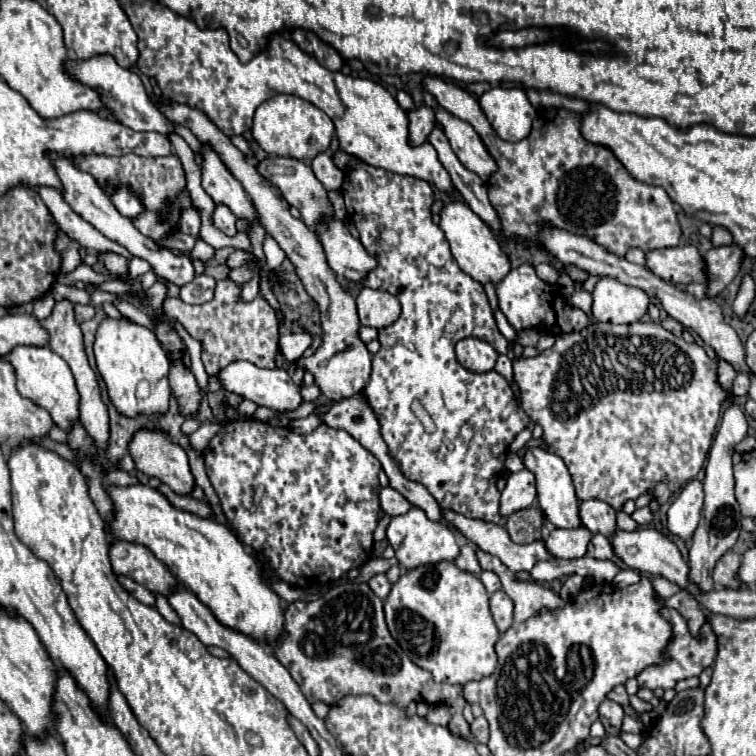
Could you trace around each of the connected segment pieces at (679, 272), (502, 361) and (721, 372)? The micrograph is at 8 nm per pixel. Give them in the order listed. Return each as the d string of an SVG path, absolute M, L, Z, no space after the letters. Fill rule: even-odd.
M692 244L672 246L664 250L652 250L646 256L646 266L666 282L672 284L708 284L706 262L700 250Z
M500 356L498 362L496 362L496 368L494 368L498 374L502 374L508 382L512 382L514 378L514 372L512 372L512 360L508 356Z
M718 358L718 382L720 382L720 386L730 394L730 402L732 402L732 398L734 398L734 394L732 394L732 382L734 382L734 378L736 378L738 374L740 374L740 372L738 372L730 362Z

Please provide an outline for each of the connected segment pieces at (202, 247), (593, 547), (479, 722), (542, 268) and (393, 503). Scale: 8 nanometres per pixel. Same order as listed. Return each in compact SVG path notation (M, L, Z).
M196 240L196 246L194 246L194 250L192 250L192 256L200 258L202 262L208 262L208 260L214 258L214 252L216 252L216 250L214 250L210 244L206 244L206 242L202 242L202 240Z
M594 534L590 544L588 544L588 556L598 558L598 560L606 560L606 558L614 558L614 548L608 536L602 534Z
M484 716L476 718L476 720L472 722L470 730L472 730L472 734L474 734L482 744L486 744L486 742L488 742L488 722L486 722L486 718L484 718Z
M547 263L535 266L535 270L540 279L550 284L555 284L559 277L559 273Z
M386 486L386 488L380 490L380 506L382 506L382 510L384 510L386 514L390 514L390 516L406 514L406 512L412 508L412 504L410 504L400 492L396 492L396 490L390 488L390 486Z

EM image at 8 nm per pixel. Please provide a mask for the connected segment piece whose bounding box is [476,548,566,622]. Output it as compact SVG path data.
M476 548L476 556L478 556L482 570L492 570L500 576L504 592L514 602L514 620L516 622L522 622L522 612L540 612L542 608L558 610L566 604L558 594L554 594L546 586L540 586L534 580L528 580L528 582L518 580L496 556L482 552L480 548Z

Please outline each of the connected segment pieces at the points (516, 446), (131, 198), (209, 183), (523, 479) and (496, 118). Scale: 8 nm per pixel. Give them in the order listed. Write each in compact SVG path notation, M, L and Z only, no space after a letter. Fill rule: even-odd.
M529 428L524 429L520 432L513 442L509 445L509 451L517 453L520 449L522 449L528 441L532 438L532 431Z
M128 186L114 188L114 192L110 192L110 200L112 200L114 208L130 220L134 220L136 216L140 216L146 210L142 204L142 198L136 196Z
M202 144L200 152L202 152L202 188L206 190L206 194L216 204L228 206L236 218L246 218L248 222L252 222L258 216L256 208L250 202L248 194L244 192L242 184L230 174L220 154L208 144Z
M520 470L516 474L510 474L500 498L500 516L508 518L518 510L530 508L534 500L536 500L536 478L532 476L532 472Z
M494 86L478 96L478 104L502 140L518 142L528 136L536 110L522 88Z

